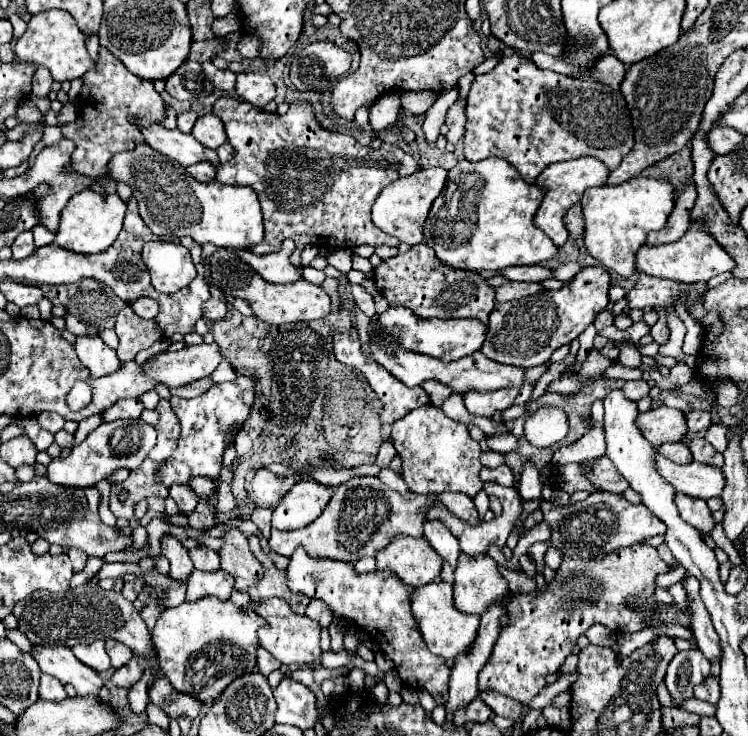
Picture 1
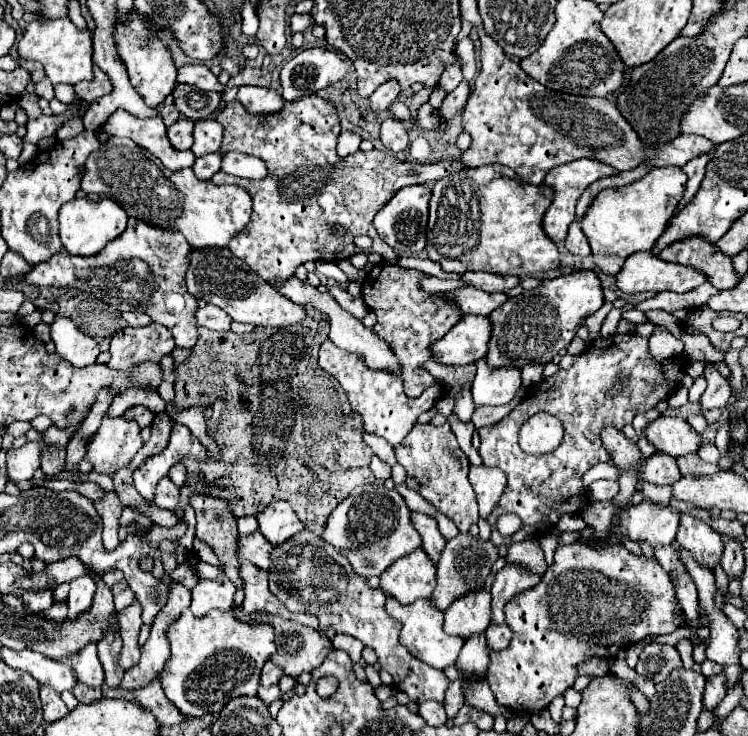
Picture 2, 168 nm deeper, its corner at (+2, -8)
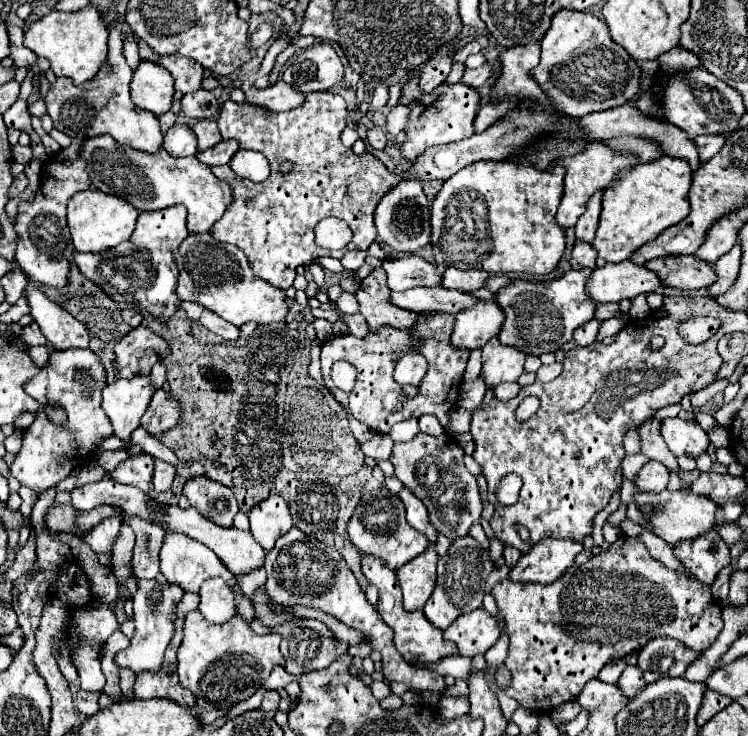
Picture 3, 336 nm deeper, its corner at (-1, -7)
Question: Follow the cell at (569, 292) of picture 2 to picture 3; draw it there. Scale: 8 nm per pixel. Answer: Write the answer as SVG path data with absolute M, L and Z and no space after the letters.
M589 268L571 270L551 282L515 280L511 286L499 290L495 302L505 314L499 342L531 356L557 352L565 342L573 338L575 328L595 316L597 304L593 302L593 298L589 298L587 292L587 278L591 278L591 272L593 270Z

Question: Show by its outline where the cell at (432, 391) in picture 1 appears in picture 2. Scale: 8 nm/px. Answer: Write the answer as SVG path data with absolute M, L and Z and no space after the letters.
M378 263L370 269L370 273L362 283L362 299L366 307L376 313L376 325L372 327L372 331L378 337L392 343L394 353L402 367L404 393L408 397L418 397L424 391L424 387L430 387L434 383L434 377L424 369L420 369L420 363L432 357L430 347L438 339L442 339L450 331L450 327L454 327L462 317L452 303L446 303L436 293L424 293L418 287L418 279L422 275L424 273L404 269L400 265Z

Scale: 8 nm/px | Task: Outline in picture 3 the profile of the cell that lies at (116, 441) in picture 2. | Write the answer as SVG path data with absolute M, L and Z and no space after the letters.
M135 376L131 380L117 380L113 384L107 384L103 390L103 410L111 420L113 426L113 434L117 438L121 438L123 442L131 440L131 432L135 428L139 428L141 424L141 416L145 414L149 402L153 396L153 388L151 388L151 380L149 376Z

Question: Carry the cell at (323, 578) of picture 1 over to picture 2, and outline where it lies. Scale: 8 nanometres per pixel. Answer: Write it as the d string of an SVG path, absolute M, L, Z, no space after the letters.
M304 529L288 541L274 547L270 553L272 565L268 569L270 593L282 601L292 613L312 613L318 617L320 627L334 627L336 633L346 633L360 639L366 647L372 647L378 655L378 663L386 669L398 691L404 691L412 701L422 703L426 699L444 701L446 687L450 685L444 671L434 669L414 659L406 647L398 643L398 623L386 615L382 589L372 589L366 579L354 575L348 559L340 555L330 543L312 531Z

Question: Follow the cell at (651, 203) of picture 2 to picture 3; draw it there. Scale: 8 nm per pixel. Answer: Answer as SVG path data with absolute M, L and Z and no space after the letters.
M663 156L649 164L623 170L613 184L605 188L603 208L599 216L593 246L597 256L607 262L623 262L633 256L645 242L657 238L669 226L681 222L689 214L689 188L693 172L687 160Z

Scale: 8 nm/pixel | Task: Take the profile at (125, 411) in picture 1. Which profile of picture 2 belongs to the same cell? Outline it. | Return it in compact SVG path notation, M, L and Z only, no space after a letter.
M134 405L134 407L128 409L128 417L134 419L140 427L150 427L152 419L154 419L154 413L144 405Z

